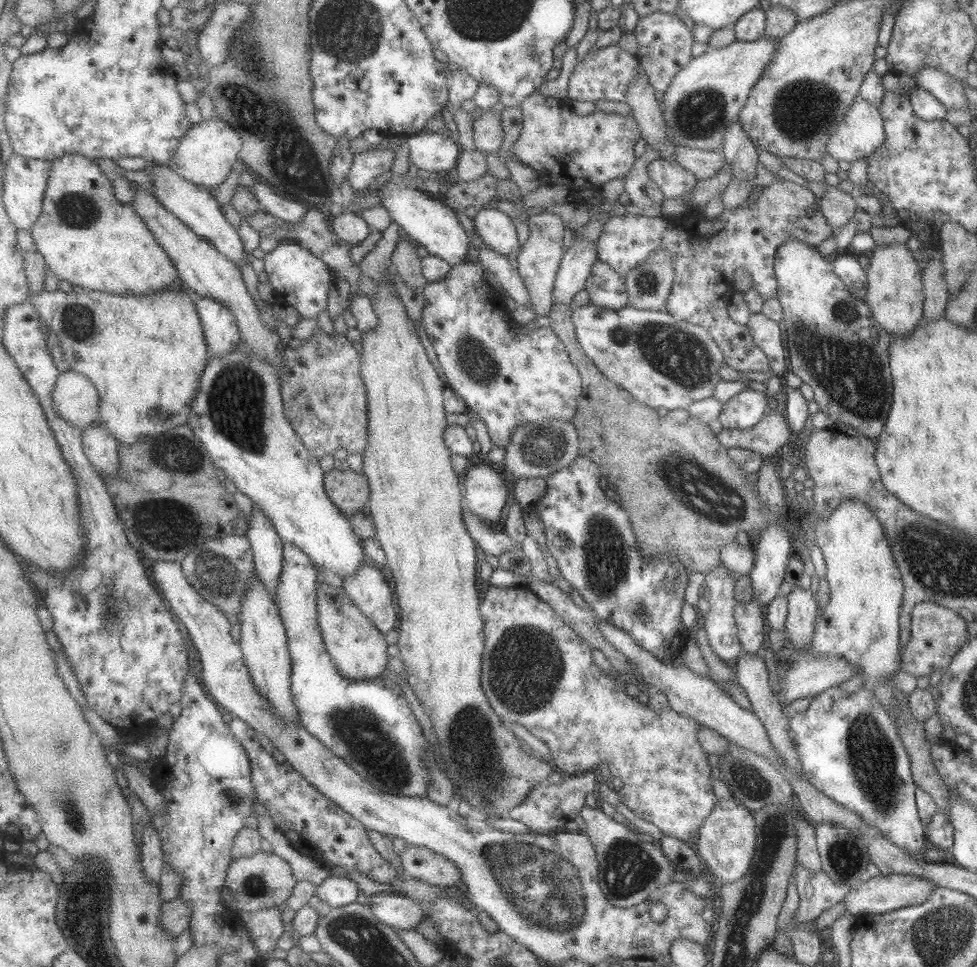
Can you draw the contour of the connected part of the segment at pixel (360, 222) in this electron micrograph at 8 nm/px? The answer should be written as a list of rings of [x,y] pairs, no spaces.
[[[346,210],[334,218],[332,226],[333,231],[338,234],[339,240],[347,243],[350,247],[361,245],[374,232],[362,214],[352,210]]]

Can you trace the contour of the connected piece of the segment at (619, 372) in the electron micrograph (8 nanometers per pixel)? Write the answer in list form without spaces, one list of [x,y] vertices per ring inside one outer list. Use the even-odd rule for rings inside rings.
[[[595,305],[576,307],[573,320],[580,342],[588,356],[592,357],[592,363],[607,379],[650,408],[659,411],[687,409],[696,401],[714,396],[716,384],[721,380],[719,370],[726,360],[723,350],[706,329],[672,317],[668,312],[646,311],[629,305],[619,310],[602,309]]]

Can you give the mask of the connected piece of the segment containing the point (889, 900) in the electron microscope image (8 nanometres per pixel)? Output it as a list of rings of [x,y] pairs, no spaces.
[[[889,874],[867,877],[858,886],[852,886],[848,895],[844,897],[846,914],[862,916],[864,914],[887,913],[902,907],[909,907],[924,903],[930,897],[930,893],[936,889],[932,880],[926,880],[922,876],[912,874]]]

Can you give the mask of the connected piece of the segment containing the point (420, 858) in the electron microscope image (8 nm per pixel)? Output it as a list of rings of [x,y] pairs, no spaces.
[[[408,844],[401,856],[405,859],[408,877],[452,888],[464,883],[464,871],[460,865],[431,848]]]

